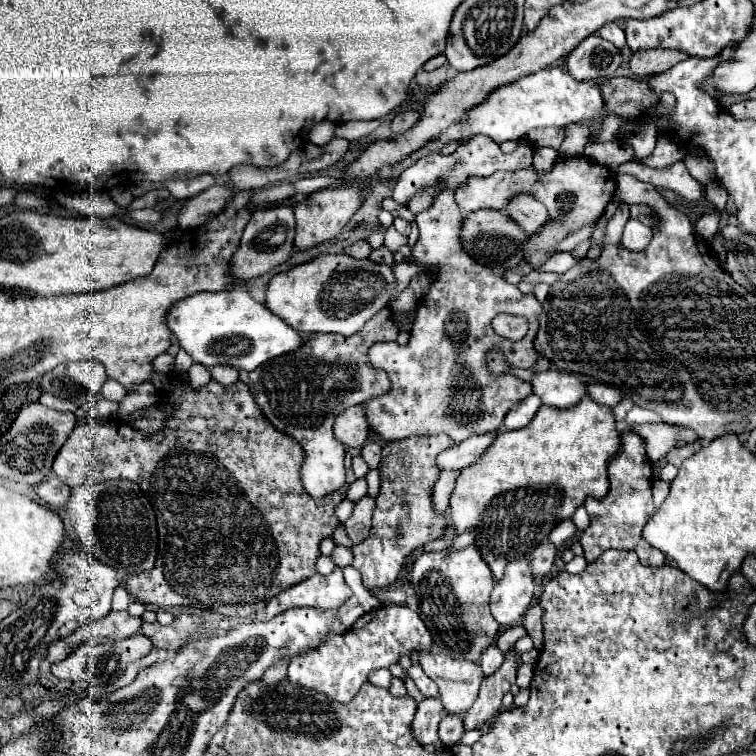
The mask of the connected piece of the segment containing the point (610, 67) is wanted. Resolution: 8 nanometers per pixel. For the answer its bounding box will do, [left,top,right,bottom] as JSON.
[566,34,622,82]

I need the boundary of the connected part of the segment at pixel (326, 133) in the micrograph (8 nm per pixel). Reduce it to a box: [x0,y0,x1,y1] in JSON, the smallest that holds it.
[308,120,336,146]

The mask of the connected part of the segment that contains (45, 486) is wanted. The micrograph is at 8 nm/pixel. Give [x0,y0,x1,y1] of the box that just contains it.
[36,476,70,510]

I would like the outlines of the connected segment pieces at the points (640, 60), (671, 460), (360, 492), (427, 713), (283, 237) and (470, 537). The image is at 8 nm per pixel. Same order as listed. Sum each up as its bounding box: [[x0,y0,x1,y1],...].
[[630,48,688,78],[666,440,700,466],[346,478,366,502],[412,698,450,752],[232,204,294,280],[446,532,474,552]]

